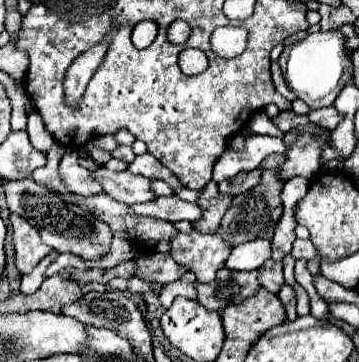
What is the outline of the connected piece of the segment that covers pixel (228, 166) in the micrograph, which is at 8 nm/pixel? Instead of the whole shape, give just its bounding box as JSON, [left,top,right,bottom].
[212,134,287,184]

